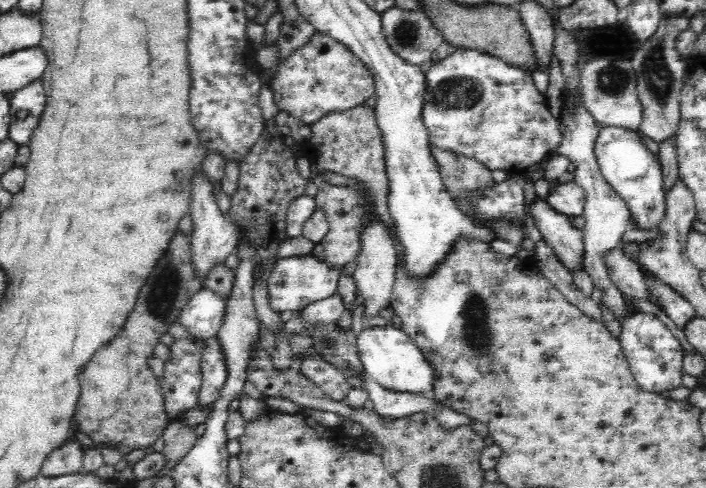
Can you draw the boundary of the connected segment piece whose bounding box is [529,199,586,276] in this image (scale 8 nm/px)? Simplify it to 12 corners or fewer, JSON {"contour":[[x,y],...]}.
{"contour":[[544,199],[529,213],[572,273],[584,271],[584,233]]}

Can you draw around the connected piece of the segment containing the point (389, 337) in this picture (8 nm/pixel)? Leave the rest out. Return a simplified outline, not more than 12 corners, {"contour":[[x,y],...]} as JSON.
{"contour":[[364,326],[363,372],[394,392],[431,396],[435,368],[401,328]]}

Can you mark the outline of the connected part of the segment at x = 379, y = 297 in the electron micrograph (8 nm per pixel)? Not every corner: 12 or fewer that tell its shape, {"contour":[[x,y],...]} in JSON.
{"contour":[[378,219],[366,223],[353,272],[362,318],[392,303],[396,250]]}

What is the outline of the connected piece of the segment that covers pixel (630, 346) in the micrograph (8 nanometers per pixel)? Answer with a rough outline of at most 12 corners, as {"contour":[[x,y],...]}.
{"contour":[[656,316],[621,322],[641,391],[681,387],[682,345]]}

